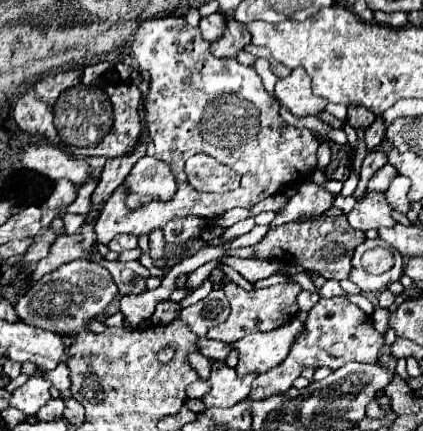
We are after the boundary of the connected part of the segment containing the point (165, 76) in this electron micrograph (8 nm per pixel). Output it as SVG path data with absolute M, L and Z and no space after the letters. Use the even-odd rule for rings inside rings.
M157 16L145 20L131 44L133 56L139 62L143 70L149 72L151 76L151 90L149 96L145 98L145 126L147 134L155 144L155 156L171 166L171 172L177 178L177 194L169 202L151 202L147 206L141 206L137 210L129 210L125 204L127 192L125 188L117 188L107 204L103 206L95 232L97 232L97 242L109 244L113 236L117 234L149 234L153 228L163 228L171 218L175 216L201 216L213 220L217 212L225 212L229 208L253 208L259 200L277 194L285 186L293 186L305 176L311 174L311 170L317 166L317 146L319 138L307 130L307 128L295 128L287 124L279 110L281 104L275 96L271 96L261 82L261 76L255 72L253 66L243 66L235 58L215 58L209 52L209 42L201 38L199 30L189 26L185 18L181 16ZM191 154L207 154L215 158L217 162L231 166L241 174L241 188L235 192L227 194L203 194L197 192L189 182L183 172L183 166Z

